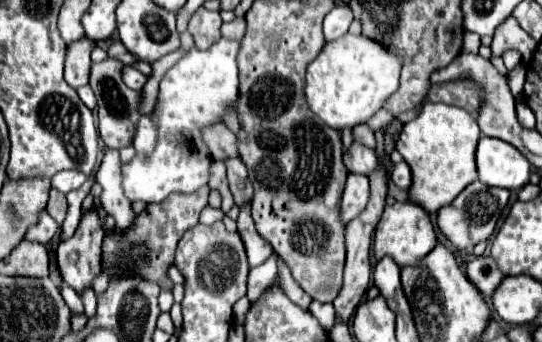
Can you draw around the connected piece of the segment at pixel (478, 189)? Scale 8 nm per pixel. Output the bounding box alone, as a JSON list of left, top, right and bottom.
[436,181,510,251]

